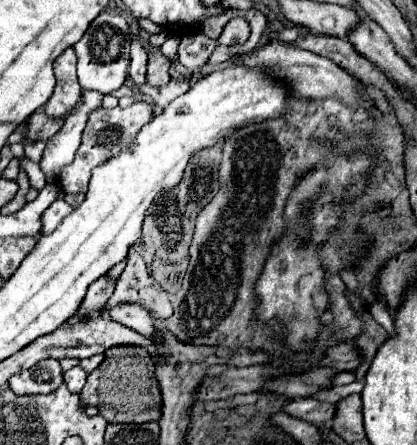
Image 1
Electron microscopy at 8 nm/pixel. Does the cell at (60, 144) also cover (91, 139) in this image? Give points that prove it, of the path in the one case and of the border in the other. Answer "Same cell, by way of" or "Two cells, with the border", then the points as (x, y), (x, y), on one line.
Two cells, with the border (59, 185), (63, 169), (74, 161), (76, 152), (80, 147), (81, 137), (90, 112), (101, 107)

